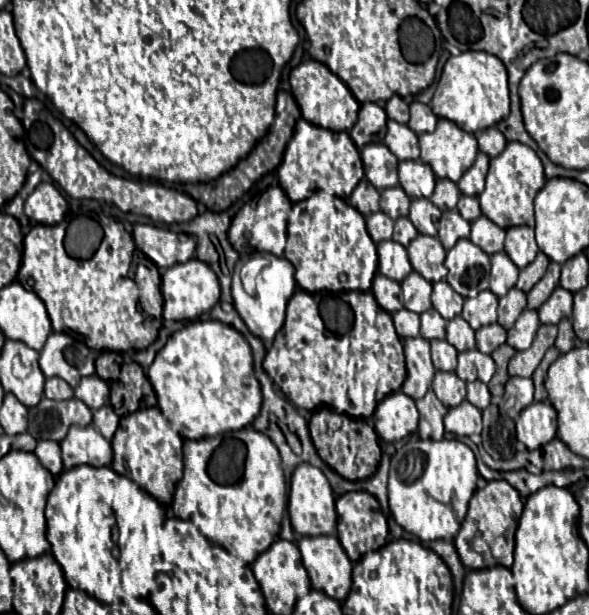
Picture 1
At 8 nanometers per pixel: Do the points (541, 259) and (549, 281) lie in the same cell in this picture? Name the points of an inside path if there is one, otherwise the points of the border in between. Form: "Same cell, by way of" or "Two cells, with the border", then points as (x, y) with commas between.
Two cells, with the border (527, 293), (538, 283), (538, 280), (540, 280), (540, 278), (544, 276), (551, 261)

